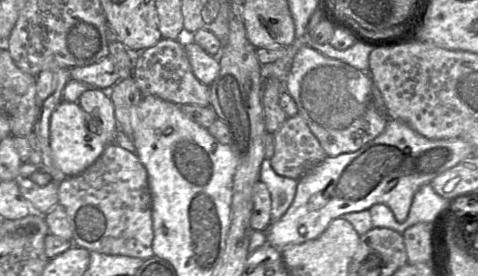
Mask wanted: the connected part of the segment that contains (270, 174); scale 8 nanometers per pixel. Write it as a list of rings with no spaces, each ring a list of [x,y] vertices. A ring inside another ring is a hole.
[[[268,159],[260,168],[260,181],[266,184],[271,195],[271,223],[278,221],[291,206],[297,191],[298,179],[278,175]]]

